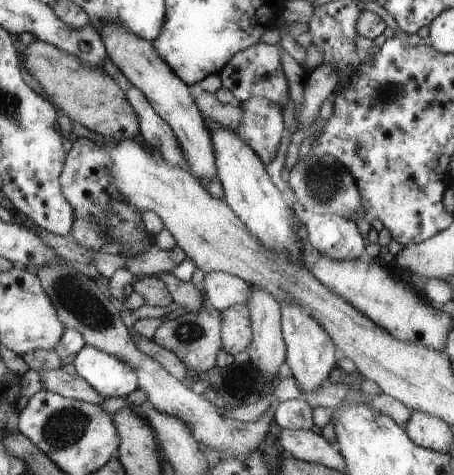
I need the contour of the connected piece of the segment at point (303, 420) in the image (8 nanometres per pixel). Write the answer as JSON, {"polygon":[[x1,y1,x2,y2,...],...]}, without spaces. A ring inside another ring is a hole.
{"polygon":[[301,398,279,403,274,413,275,428,283,430,311,430,313,408]]}

